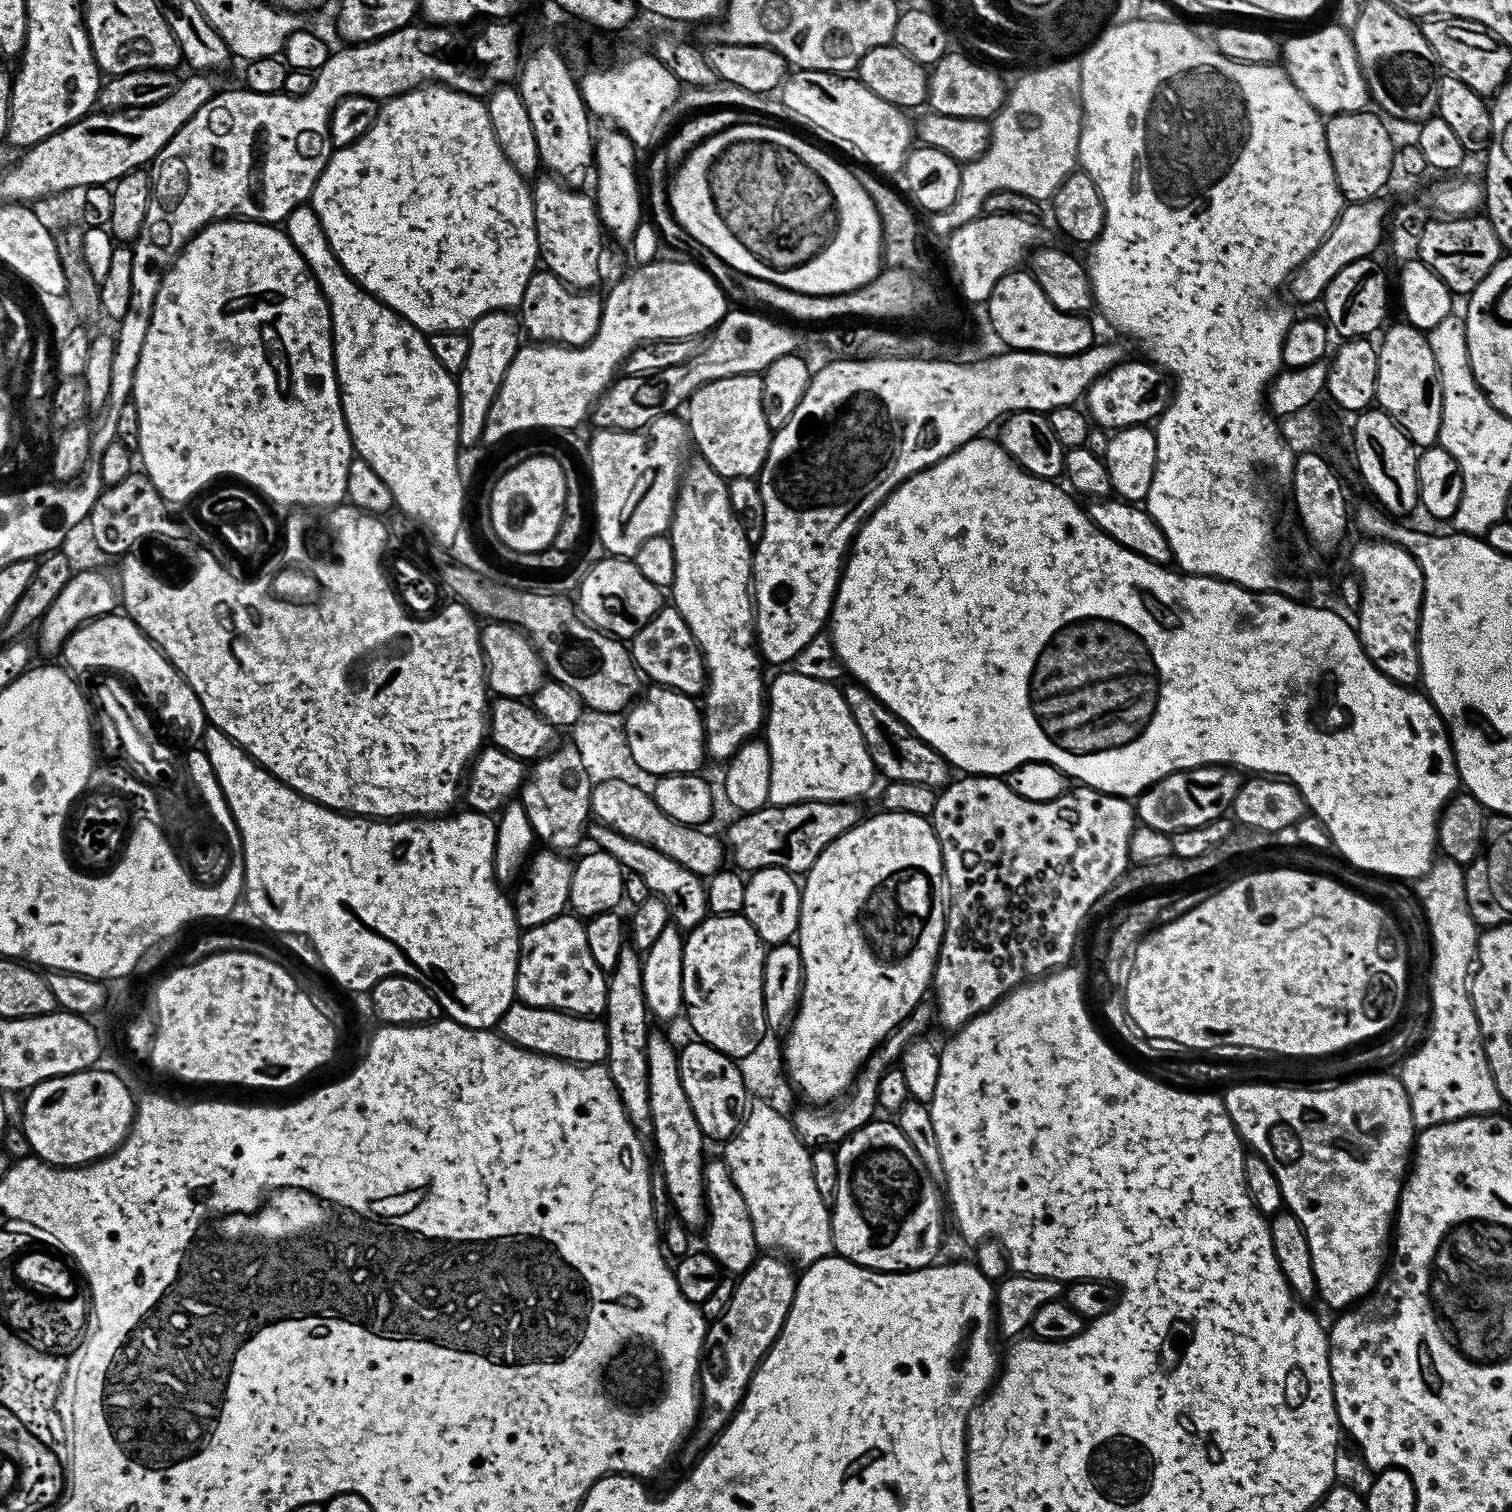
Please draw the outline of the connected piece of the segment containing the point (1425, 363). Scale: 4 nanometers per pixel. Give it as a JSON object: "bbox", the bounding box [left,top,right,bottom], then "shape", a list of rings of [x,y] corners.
{"bbox":[1375,323,1442,450],"shape":[[[1389,323],[1382,332],[1384,341],[1378,344],[1375,403],[1379,411],[1385,412],[1409,436],[1417,449],[1423,450],[1433,447],[1440,439],[1442,382],[1425,329],[1399,323]]]}

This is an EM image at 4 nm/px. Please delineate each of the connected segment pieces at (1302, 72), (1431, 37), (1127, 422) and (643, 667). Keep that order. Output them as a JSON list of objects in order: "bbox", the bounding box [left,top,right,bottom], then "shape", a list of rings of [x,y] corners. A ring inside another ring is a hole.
[{"bbox":[1282,24,1369,112],"shape":[[[1328,24],[1317,32],[1308,32],[1305,36],[1296,36],[1293,40],[1283,41],[1282,67],[1288,73],[1294,86],[1306,102],[1316,104],[1319,96],[1324,96],[1328,88],[1340,88],[1339,107],[1346,112],[1362,112],[1369,107],[1368,84],[1360,69],[1356,51],[1352,45],[1349,29],[1339,28],[1336,24]]]},{"bbox":[1422,18,1510,98],"shape":[[[1455,18],[1425,21],[1422,31],[1430,42],[1431,49],[1434,50],[1437,65],[1447,75],[1458,78],[1485,98],[1495,95],[1496,91],[1500,89],[1506,79],[1505,66],[1509,64],[1510,58],[1506,55],[1507,49],[1501,44],[1501,41],[1492,36],[1491,33],[1475,28],[1471,21]],[[1456,38],[1458,38],[1458,42],[1456,42]],[[1460,44],[1466,44],[1466,48],[1462,48]],[[1456,62],[1462,62],[1462,64],[1466,62],[1466,70],[1458,70]]]},{"bbox":[1086,359,1172,430],"shape":[[[1143,359],[1127,360],[1111,368],[1104,376],[1099,376],[1086,393],[1087,415],[1105,430],[1147,425],[1162,415],[1172,398],[1169,377],[1161,369]]]},{"bbox":[630,606,697,694],"shape":[[[665,606],[656,611],[656,616],[650,618],[644,624],[639,625],[635,629],[632,640],[630,639],[630,651],[632,654],[632,661],[636,663],[637,668],[645,677],[652,679],[651,683],[656,686],[663,686],[666,688],[675,688],[682,692],[689,694],[695,693],[697,688],[694,687],[694,678],[692,678],[692,668],[684,662],[684,660],[696,660],[697,654],[694,652],[694,645],[696,642],[690,642],[690,626],[686,626],[686,622],[680,616],[680,611],[674,606]]]}]

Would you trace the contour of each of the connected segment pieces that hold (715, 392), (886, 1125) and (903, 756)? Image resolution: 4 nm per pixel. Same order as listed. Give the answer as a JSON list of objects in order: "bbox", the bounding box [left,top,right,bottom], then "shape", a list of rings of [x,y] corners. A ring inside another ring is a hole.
[{"bbox":[686,375,773,478],"shape":[[[759,375],[718,378],[718,382],[694,390],[686,405],[687,412],[688,435],[695,451],[697,448],[704,455],[707,467],[725,478],[755,477],[759,473],[773,433],[764,411],[764,381]]]},{"bbox":[830,1118,944,1272],"shape":[[[873,1118],[850,1134],[835,1149],[836,1155],[836,1197],[830,1207],[832,1213],[832,1247],[835,1255],[846,1258],[863,1268],[873,1268],[876,1272],[912,1272],[915,1268],[927,1268],[937,1259],[940,1252],[940,1239],[944,1236],[944,1212],[940,1209],[942,1192],[936,1189],[937,1181],[928,1173],[928,1168],[922,1162],[918,1150],[910,1146],[906,1134],[902,1134],[899,1123]]]},{"bbox":[842,682,954,790],"shape":[[[848,682],[848,685],[843,685],[842,691],[844,693],[844,701],[854,718],[854,722],[858,722],[858,730],[866,742],[866,750],[870,754],[872,765],[876,767],[876,771],[881,777],[884,776],[883,779],[885,781],[901,780],[902,782],[918,782],[922,786],[930,786],[931,788],[940,790],[953,779],[954,769],[952,765],[945,760],[944,756],[934,751],[930,745],[923,744],[923,742],[921,742],[902,721],[897,720],[896,717],[893,716],[892,711],[887,708],[883,702],[876,699],[863,684],[859,682]]]}]

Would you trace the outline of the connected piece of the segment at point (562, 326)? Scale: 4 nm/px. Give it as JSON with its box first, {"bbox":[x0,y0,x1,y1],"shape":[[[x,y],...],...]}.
{"bbox":[518,270,602,346],"shape":[[[537,270],[532,273],[532,277],[526,282],[526,294],[522,298],[520,307],[518,309],[519,319],[522,321],[523,331],[529,332],[531,339],[536,342],[551,342],[554,344],[563,344],[565,346],[579,346],[585,343],[586,336],[583,336],[580,331],[583,330],[583,320],[587,316],[592,318],[599,317],[602,311],[602,300],[598,295],[594,295],[588,290],[573,290],[564,283],[562,278],[556,277],[555,274],[549,270]]]}

